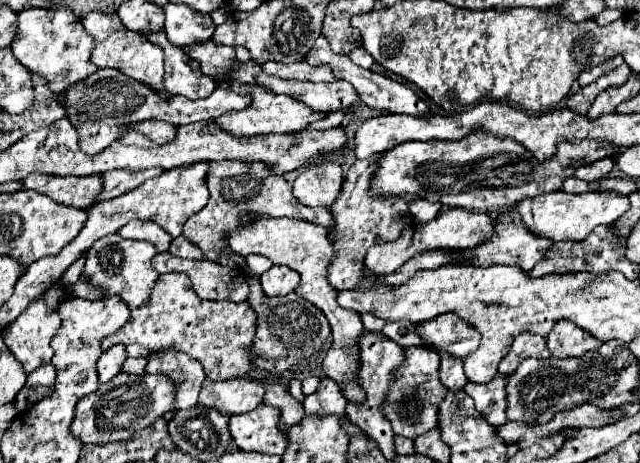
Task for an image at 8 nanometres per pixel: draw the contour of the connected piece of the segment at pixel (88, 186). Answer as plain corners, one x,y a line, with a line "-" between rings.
32,172
24,178
24,188
46,194
64,206
88,210
96,202
96,196
102,192
102,174
84,178
60,178
44,172

